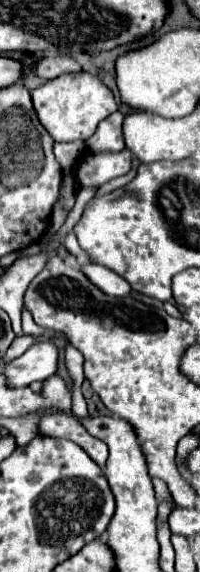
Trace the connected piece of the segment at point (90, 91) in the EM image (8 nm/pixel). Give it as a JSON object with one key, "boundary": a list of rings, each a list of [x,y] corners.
{"boundary":[[[88,71],[84,73],[66,73],[60,75],[42,87],[32,91],[32,103],[38,113],[38,121],[50,133],[54,141],[76,141],[90,139],[102,119],[118,111],[118,103],[112,91]]]}

